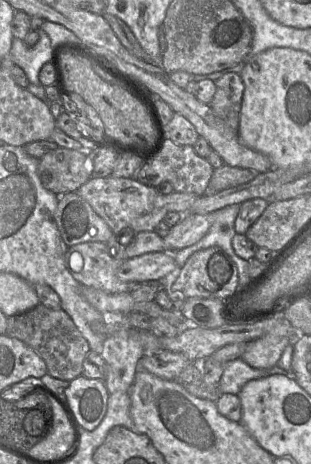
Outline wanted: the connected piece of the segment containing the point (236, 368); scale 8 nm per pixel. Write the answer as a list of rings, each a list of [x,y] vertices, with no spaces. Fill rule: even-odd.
[[[238,358],[224,364],[223,374],[219,382],[219,390],[221,393],[238,395],[248,381],[274,374],[287,375],[287,372],[277,366],[269,369],[253,368],[241,358]]]

